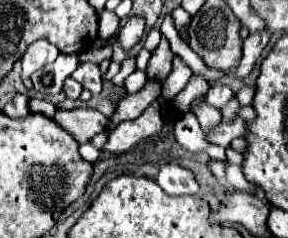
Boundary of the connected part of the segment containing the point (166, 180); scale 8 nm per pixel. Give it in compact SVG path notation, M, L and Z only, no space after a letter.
M180 164L162 166L156 182L166 194L172 194L172 196L196 194L198 192L198 182L196 182L194 174Z

